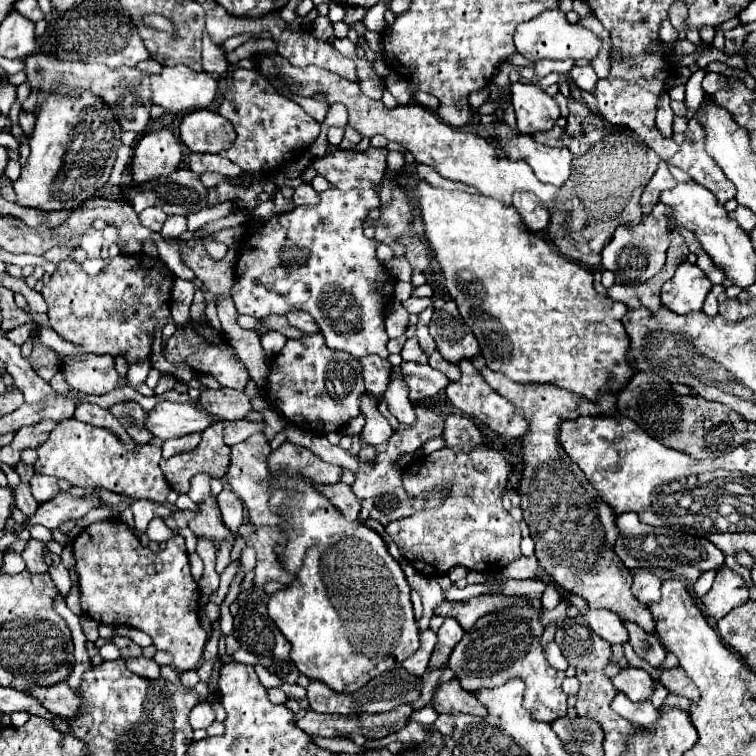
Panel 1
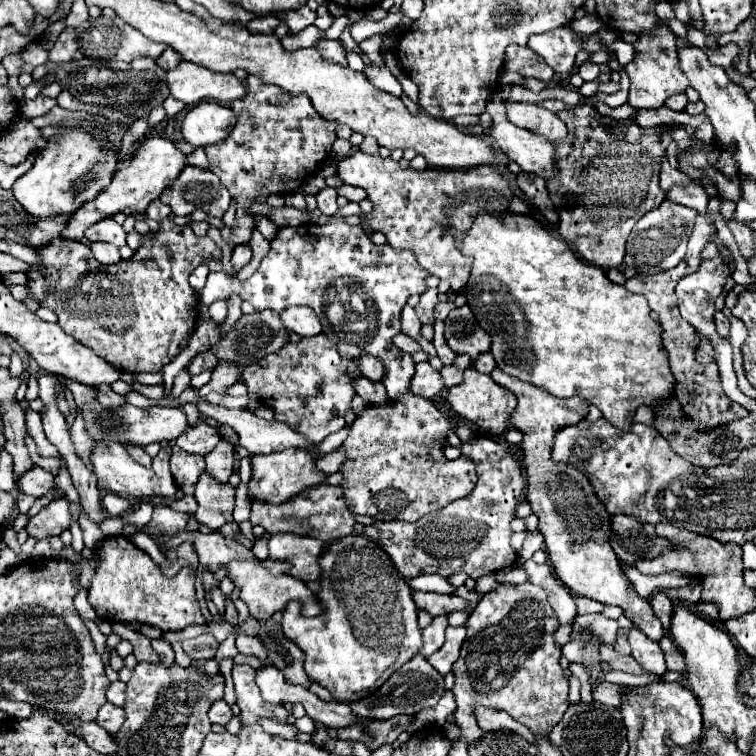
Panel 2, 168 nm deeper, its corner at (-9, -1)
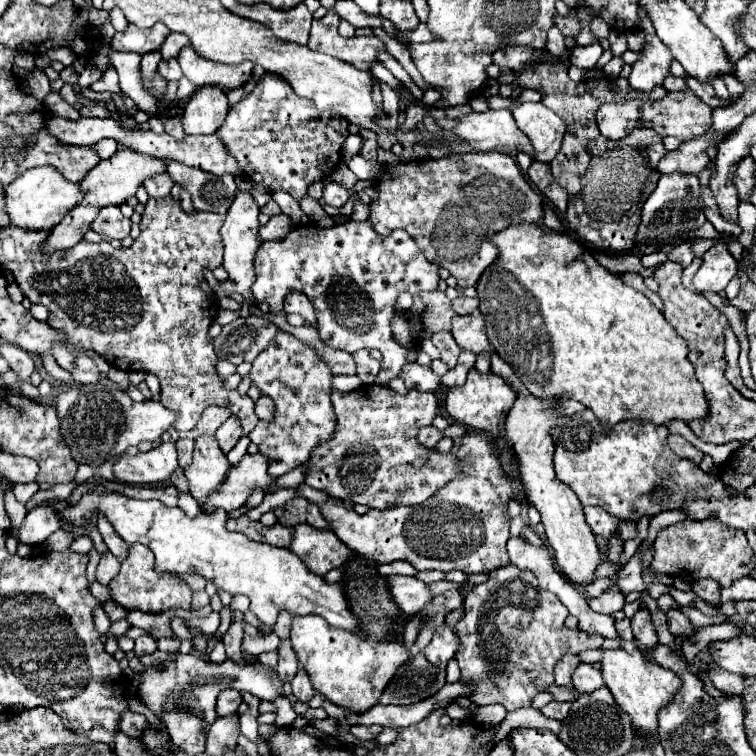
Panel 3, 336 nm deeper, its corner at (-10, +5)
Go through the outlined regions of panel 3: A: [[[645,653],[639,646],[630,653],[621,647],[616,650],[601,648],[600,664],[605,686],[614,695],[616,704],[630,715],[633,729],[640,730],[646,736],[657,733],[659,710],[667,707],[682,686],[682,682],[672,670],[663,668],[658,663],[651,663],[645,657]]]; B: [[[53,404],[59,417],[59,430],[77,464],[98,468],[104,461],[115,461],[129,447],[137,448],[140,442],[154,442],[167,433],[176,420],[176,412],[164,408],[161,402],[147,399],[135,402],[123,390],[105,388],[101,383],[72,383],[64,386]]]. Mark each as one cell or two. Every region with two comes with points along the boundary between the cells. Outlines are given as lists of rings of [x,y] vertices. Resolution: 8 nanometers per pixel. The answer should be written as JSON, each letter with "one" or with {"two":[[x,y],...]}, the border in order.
{"A":"one","B":"one"}

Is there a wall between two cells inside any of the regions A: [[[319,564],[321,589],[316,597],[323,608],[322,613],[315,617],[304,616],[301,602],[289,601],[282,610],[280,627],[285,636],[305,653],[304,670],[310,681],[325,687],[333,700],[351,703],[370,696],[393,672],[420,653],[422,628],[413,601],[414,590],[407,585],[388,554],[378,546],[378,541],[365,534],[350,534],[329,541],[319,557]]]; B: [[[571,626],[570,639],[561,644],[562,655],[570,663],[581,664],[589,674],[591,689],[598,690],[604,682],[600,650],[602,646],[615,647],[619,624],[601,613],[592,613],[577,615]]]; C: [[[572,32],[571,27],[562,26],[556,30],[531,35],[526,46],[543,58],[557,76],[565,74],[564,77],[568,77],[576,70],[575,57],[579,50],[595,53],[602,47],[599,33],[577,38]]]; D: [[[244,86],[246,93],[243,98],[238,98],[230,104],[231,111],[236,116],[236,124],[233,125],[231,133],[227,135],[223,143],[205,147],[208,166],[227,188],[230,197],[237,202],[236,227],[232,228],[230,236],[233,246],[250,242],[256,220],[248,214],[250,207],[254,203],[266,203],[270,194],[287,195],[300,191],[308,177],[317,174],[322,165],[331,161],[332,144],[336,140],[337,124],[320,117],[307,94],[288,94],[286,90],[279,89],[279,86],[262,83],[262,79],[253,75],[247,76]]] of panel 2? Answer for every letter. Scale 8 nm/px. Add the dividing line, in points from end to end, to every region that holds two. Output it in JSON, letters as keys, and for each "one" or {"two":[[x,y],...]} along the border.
{"A":"one","B":"one","C":"one","D":"one"}

